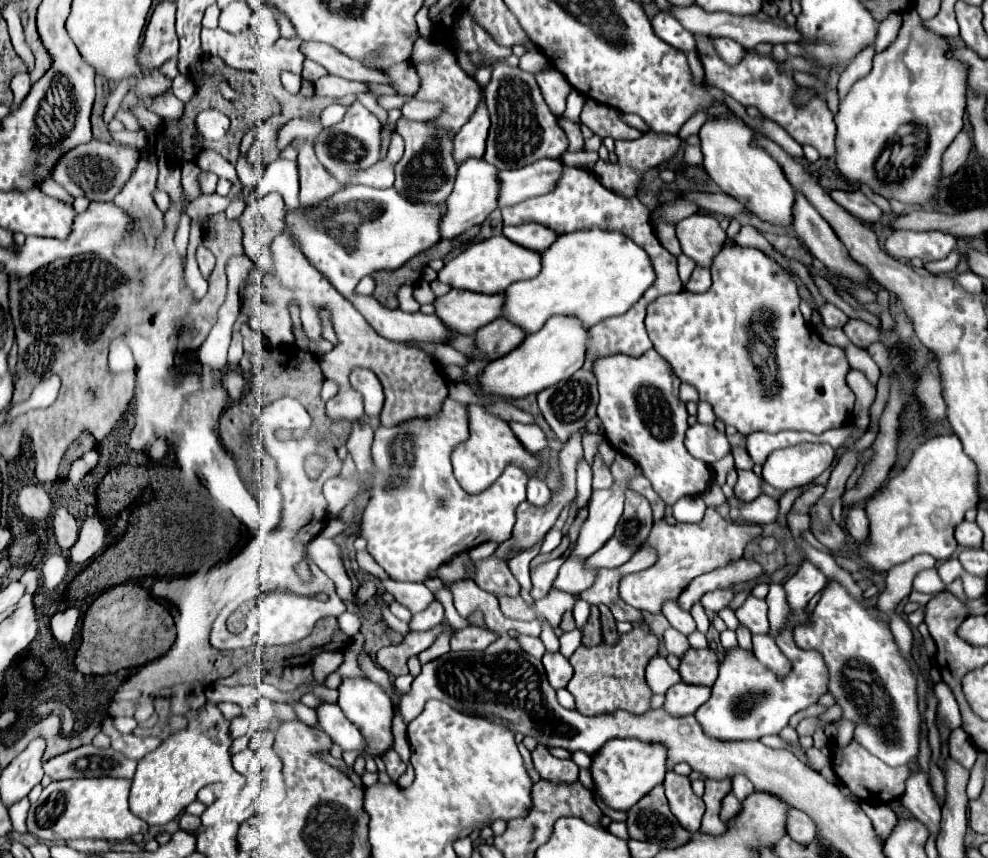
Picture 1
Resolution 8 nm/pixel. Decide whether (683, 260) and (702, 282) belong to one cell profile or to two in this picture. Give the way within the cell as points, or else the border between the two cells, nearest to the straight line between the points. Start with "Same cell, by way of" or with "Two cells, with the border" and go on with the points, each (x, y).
Two cells, with the border (684, 288), (686, 287), (686, 284), (689, 282), (690, 276), (692, 275), (694, 268), (697, 268), (697, 266)

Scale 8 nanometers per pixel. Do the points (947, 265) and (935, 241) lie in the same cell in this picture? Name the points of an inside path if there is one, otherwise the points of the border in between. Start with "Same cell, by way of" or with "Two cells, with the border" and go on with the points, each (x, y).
Two cells, with the border (921, 264), (936, 260), (943, 260), (944, 258), (947, 258), (957, 247)

